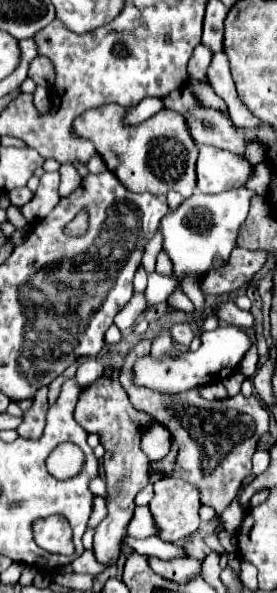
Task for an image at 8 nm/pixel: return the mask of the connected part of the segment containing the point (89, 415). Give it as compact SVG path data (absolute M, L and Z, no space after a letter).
M116 376L98 378L88 388L82 390L74 420L86 430L94 432L104 446L104 472L106 472L106 518L98 524L94 534L94 554L98 562L114 564L118 558L120 542L126 536L126 526L134 512L136 494L148 484L148 456L140 448L140 438L148 426L154 424L154 418L142 410L136 410L128 398L128 392L122 388Z

